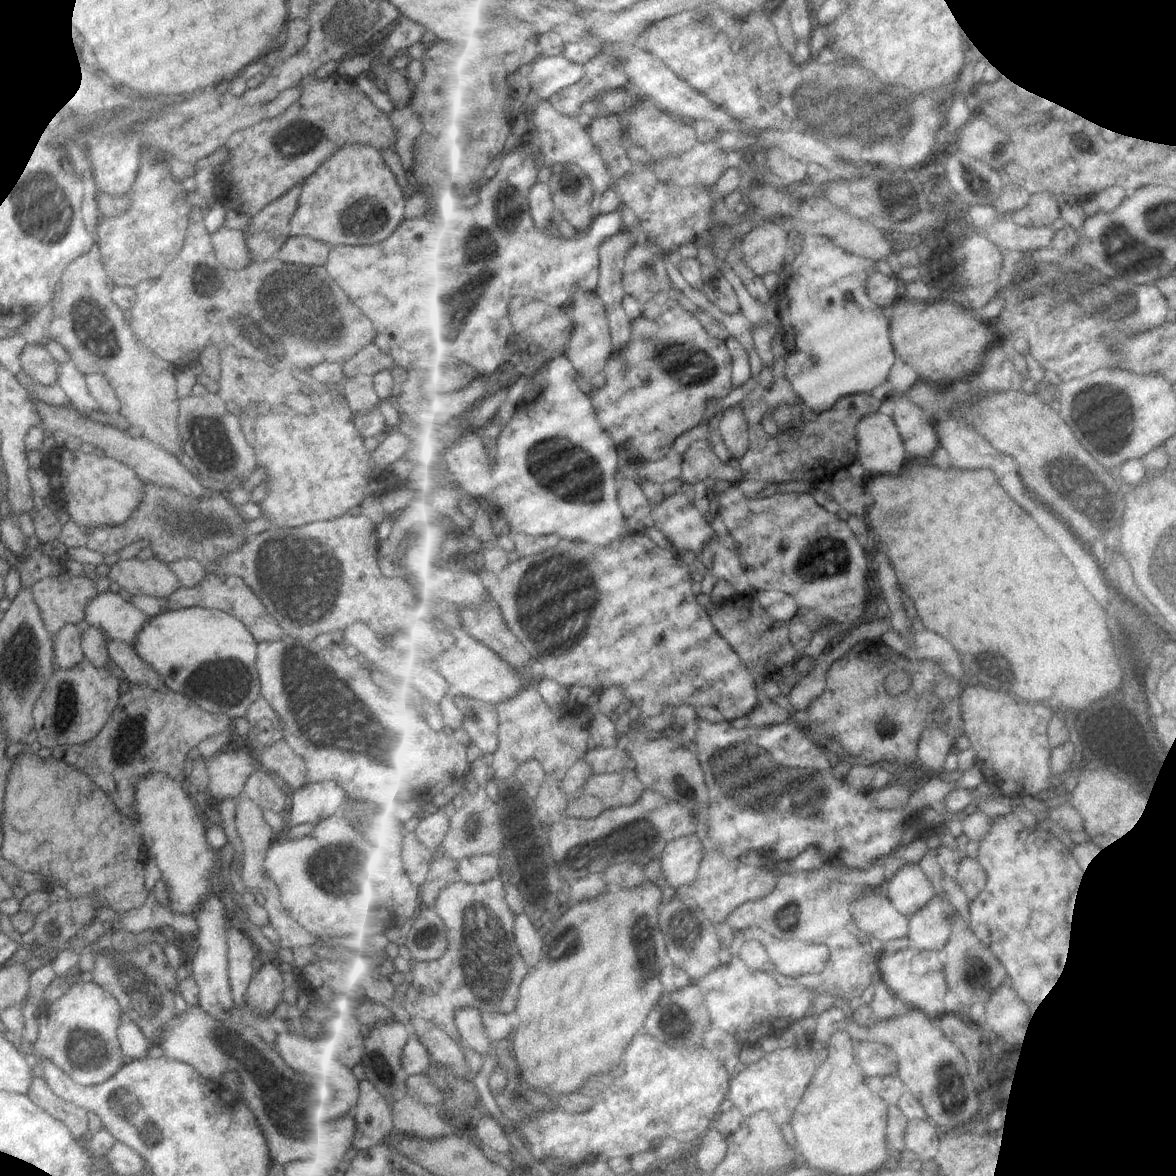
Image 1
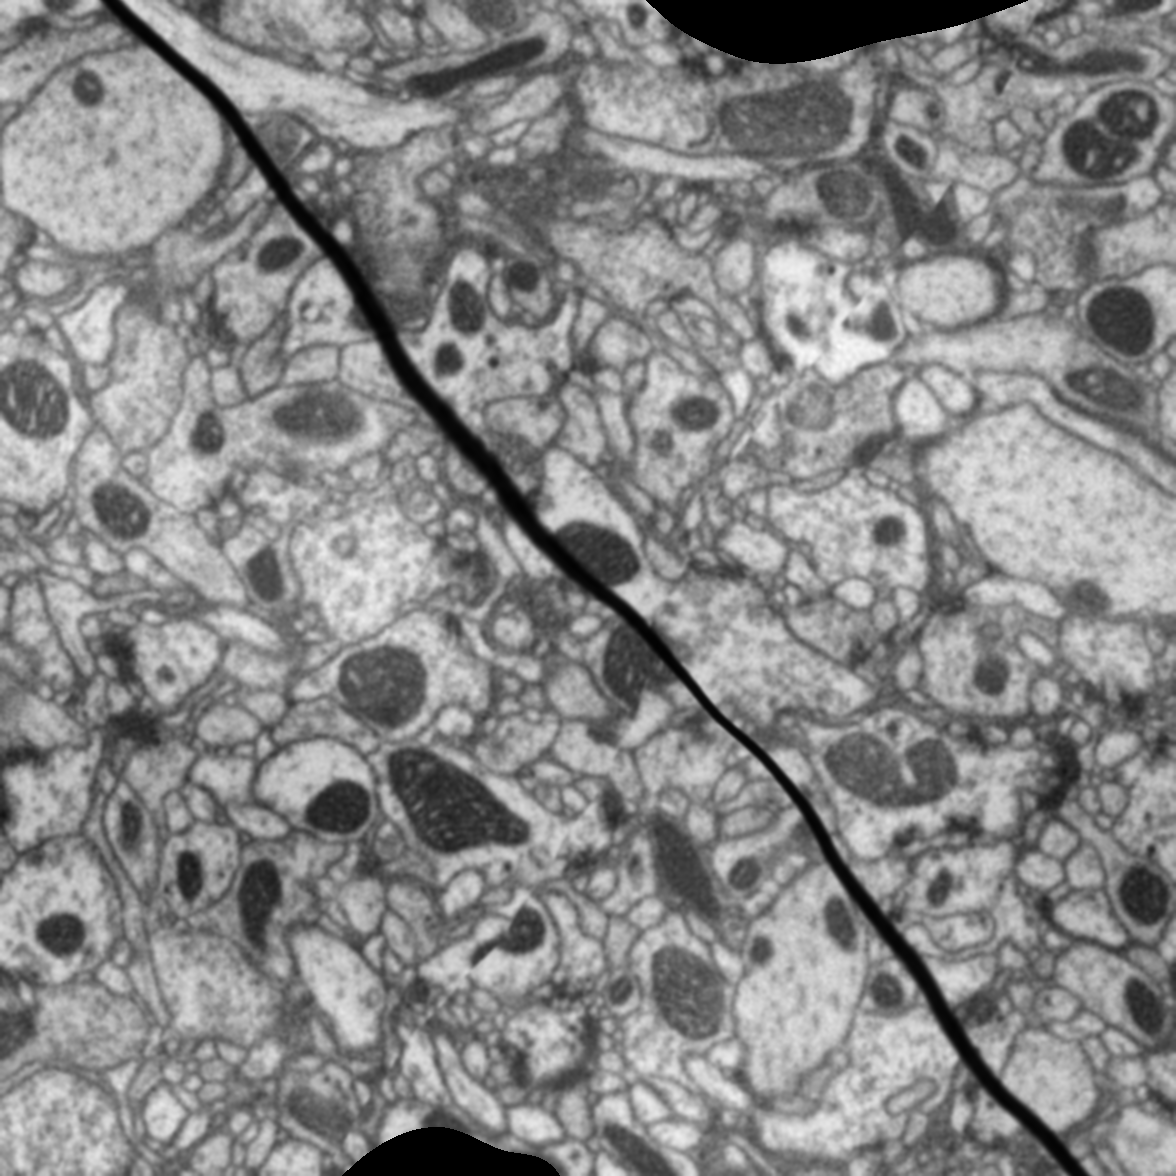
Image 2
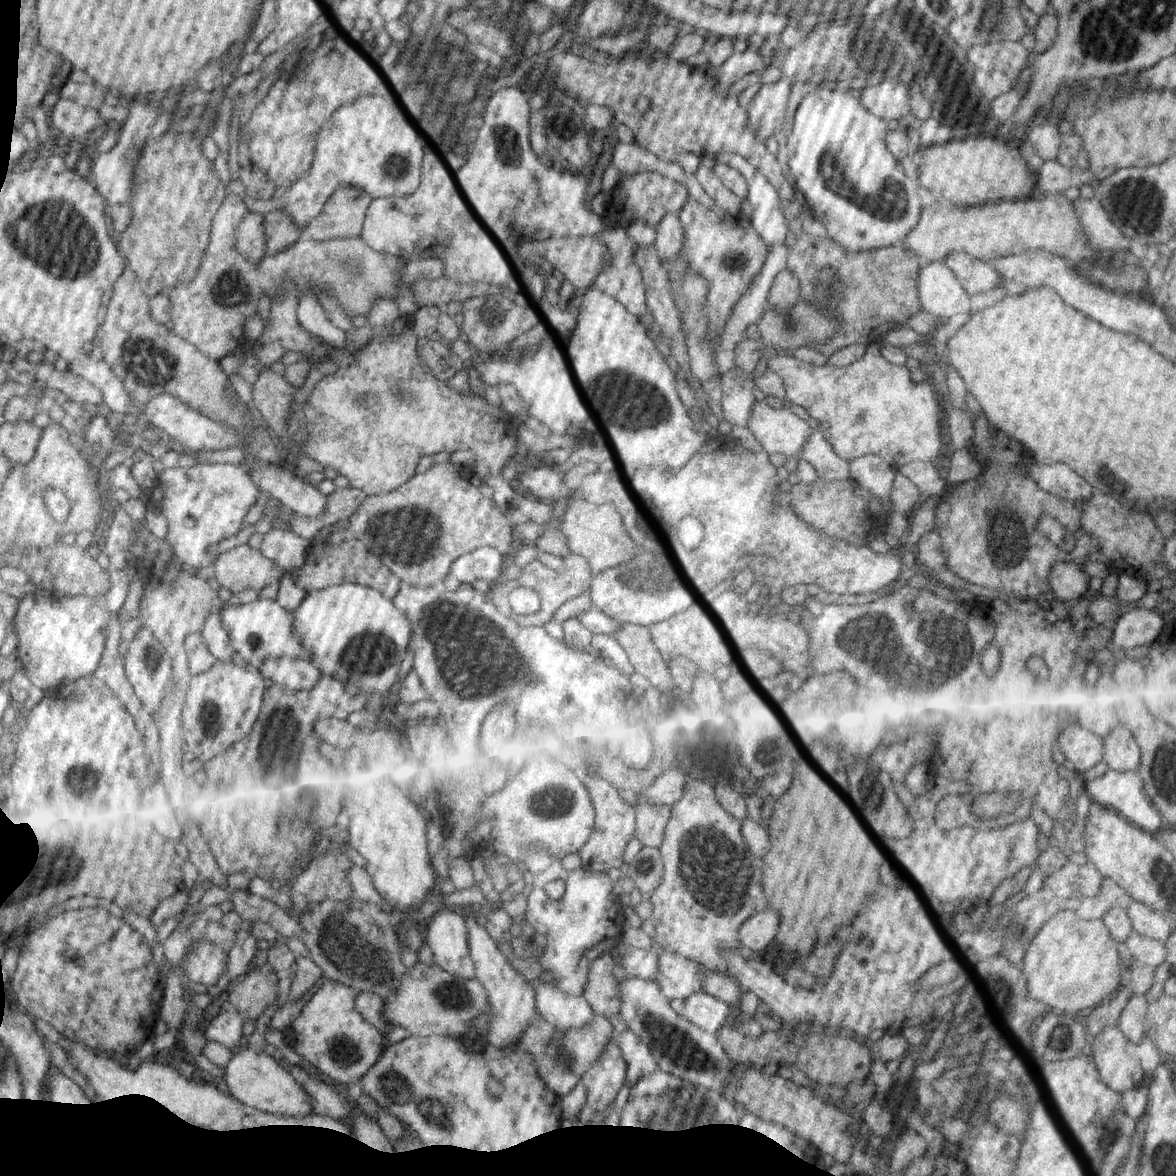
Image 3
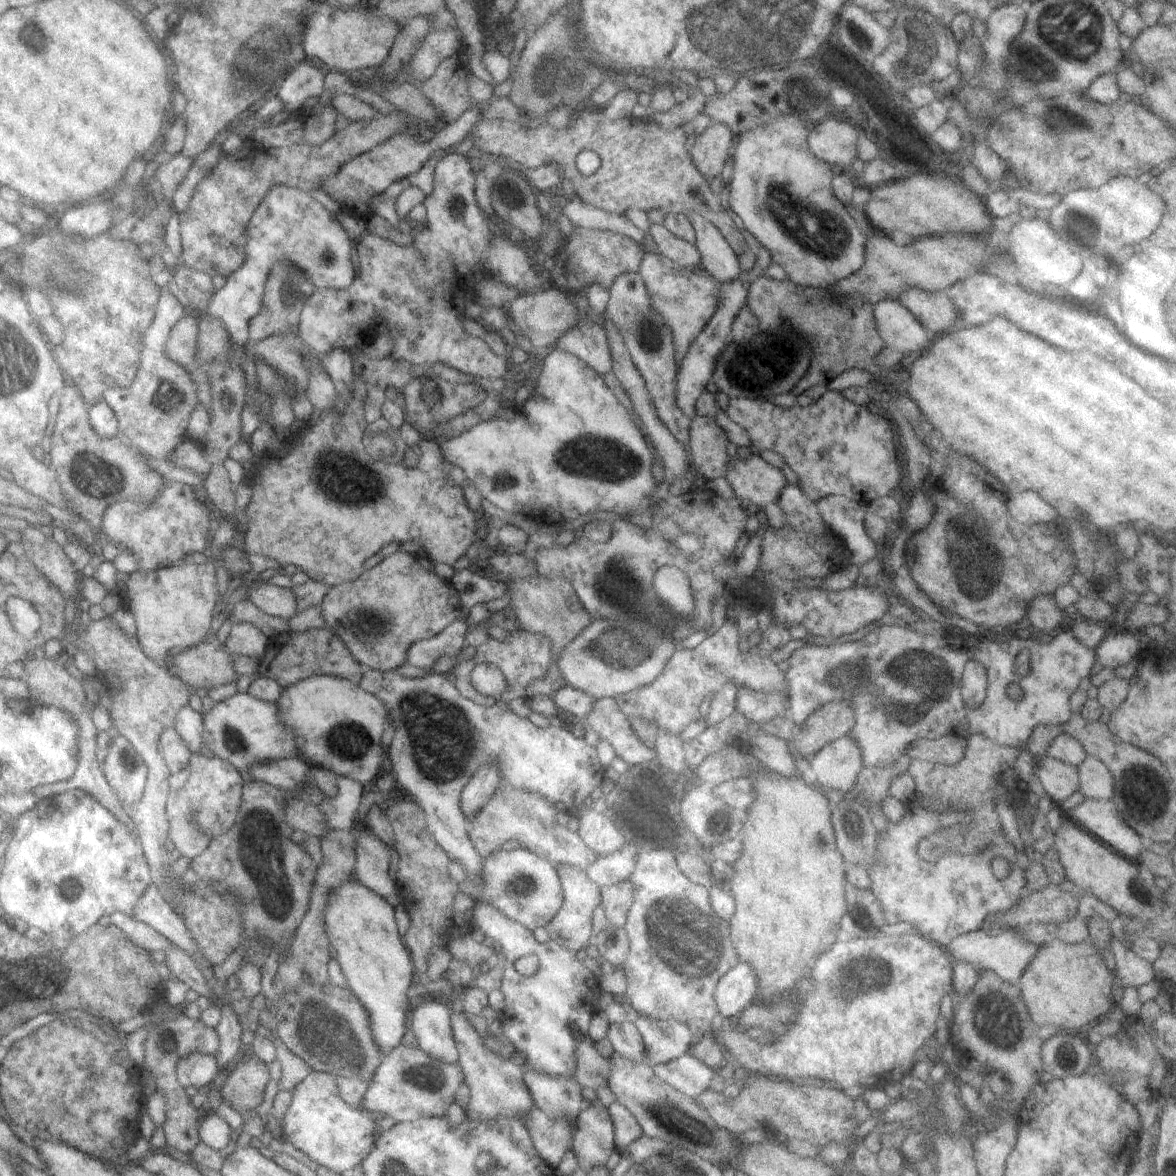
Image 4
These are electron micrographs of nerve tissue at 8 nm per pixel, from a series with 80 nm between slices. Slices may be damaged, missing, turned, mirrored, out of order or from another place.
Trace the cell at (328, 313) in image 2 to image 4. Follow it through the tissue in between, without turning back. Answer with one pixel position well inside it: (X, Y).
(293, 228)

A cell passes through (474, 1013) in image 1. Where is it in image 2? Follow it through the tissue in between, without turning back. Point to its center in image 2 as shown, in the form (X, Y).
(891, 1053)

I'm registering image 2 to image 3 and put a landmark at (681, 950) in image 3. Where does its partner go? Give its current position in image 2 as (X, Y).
(657, 1073)

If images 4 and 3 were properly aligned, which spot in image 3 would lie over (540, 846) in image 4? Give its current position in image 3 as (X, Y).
(580, 764)

